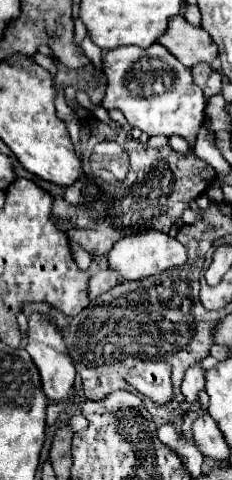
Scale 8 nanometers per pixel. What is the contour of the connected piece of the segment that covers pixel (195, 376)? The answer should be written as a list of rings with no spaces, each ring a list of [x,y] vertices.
[[[195,361],[191,369],[185,373],[185,379],[181,383],[181,391],[187,397],[187,401],[195,401],[199,391],[205,387],[205,369],[201,367],[201,361]]]

